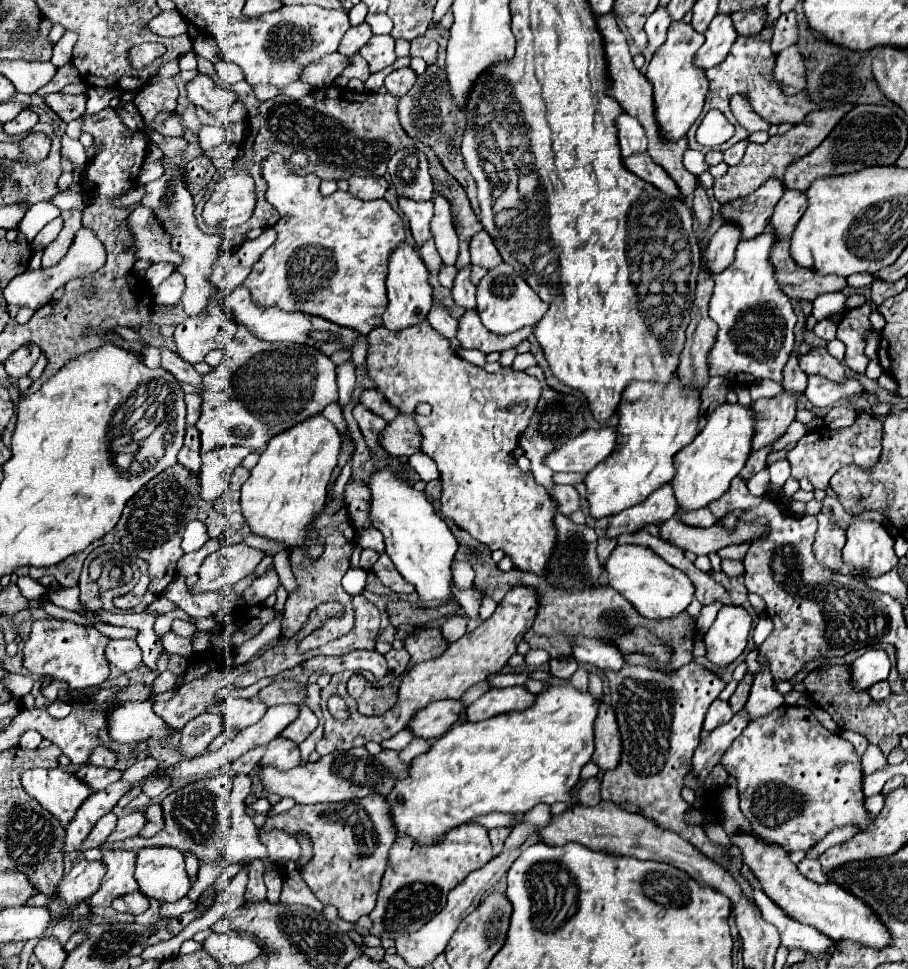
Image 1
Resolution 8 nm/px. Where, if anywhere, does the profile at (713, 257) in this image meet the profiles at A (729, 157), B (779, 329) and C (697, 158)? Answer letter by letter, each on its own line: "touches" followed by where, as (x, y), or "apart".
A: apart
B: touches (732, 260)
C: apart

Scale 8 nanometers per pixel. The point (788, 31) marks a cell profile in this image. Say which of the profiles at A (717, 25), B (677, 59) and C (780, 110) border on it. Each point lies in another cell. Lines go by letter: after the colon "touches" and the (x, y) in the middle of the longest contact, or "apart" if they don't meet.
A: apart
B: apart
C: touches (771, 40)

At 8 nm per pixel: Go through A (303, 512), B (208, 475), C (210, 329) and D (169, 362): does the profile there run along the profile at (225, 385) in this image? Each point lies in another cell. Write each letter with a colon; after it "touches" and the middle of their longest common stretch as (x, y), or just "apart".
A: touches (288, 428)
B: touches (227, 445)
C: touches (230, 338)
D: touches (201, 382)

